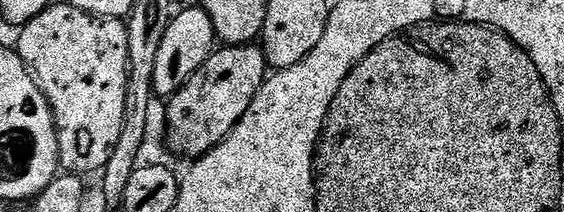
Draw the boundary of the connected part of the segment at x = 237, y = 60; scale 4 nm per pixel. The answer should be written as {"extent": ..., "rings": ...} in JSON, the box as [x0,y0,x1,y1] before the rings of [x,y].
{"extent":[167,43,268,158],"rings":[[[255,43],[217,47],[209,60],[167,101],[169,146],[184,156],[199,158],[205,156],[214,146],[221,144],[230,134],[230,130],[234,130],[234,126],[246,114],[246,110],[250,110],[250,102],[254,102],[268,71],[264,49]]]}

